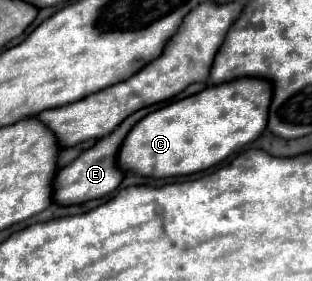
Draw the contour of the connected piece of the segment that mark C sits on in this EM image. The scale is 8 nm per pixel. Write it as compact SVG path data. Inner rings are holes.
M242 77L168 103L166 107L148 113L130 129L118 149L116 165L124 173L140 173L156 179L206 171L240 151L266 129L270 99L272 85L268 81Z

